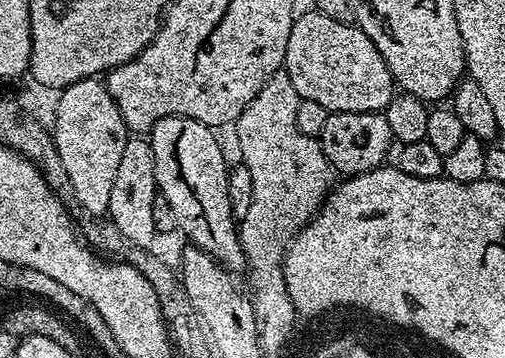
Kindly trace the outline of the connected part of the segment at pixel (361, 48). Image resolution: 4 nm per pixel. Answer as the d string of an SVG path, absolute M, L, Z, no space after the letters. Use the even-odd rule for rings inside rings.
M319 19L309 26L300 44L300 57L296 60L297 94L305 96L308 104L317 104L333 114L391 109L398 85L375 39L356 24Z

